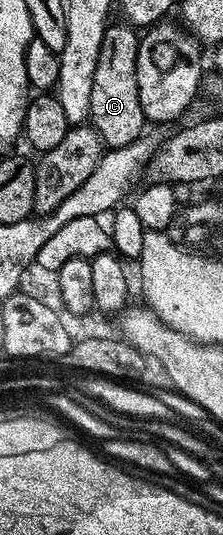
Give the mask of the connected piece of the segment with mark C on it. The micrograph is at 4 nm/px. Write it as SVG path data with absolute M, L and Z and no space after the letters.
M129 24L107 25L100 48L100 60L96 62L96 76L92 78L92 108L89 125L102 137L107 147L127 146L143 137L148 123L144 108L140 108L140 92L136 86L136 62L139 31Z

